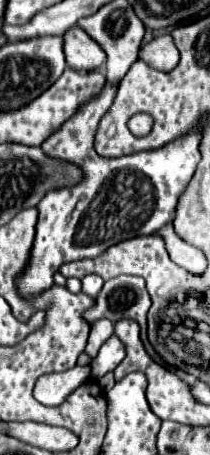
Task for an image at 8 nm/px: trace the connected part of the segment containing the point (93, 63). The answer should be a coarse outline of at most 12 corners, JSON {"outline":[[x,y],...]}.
{"outline":[[82,27],[62,39],[68,67],[96,71],[104,51]]}

